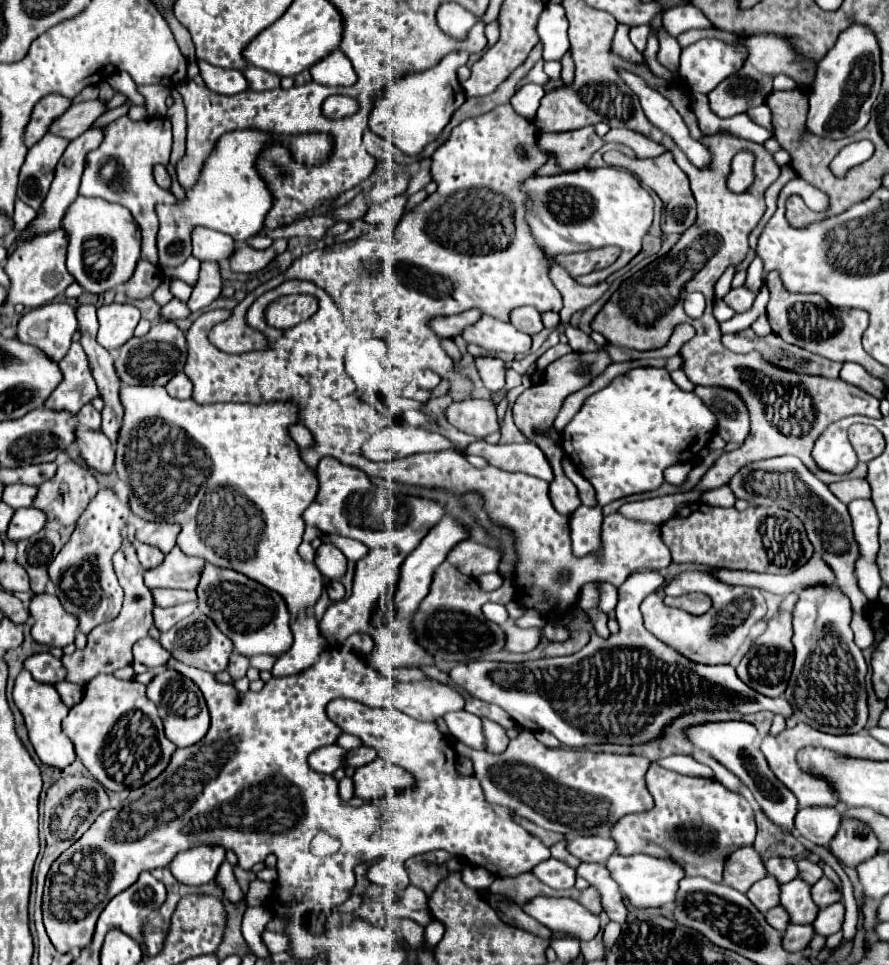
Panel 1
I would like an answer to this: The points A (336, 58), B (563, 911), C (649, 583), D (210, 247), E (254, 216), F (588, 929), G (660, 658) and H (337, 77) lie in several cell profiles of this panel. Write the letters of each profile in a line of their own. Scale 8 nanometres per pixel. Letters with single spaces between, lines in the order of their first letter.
A H
B F
C G
D
E

